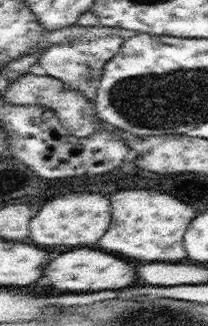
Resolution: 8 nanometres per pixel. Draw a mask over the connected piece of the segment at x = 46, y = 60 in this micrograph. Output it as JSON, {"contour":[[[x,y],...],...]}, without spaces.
{"contour":[[[106,35],[94,40],[82,39],[82,37],[70,39],[70,41],[66,39],[62,43],[56,43],[43,49],[37,63],[44,68],[44,72],[49,77],[64,81],[64,87],[80,89],[84,93],[84,97],[95,102],[102,73],[104,72],[104,65],[112,59],[112,56],[116,55],[123,42],[124,38],[120,35]]]}

